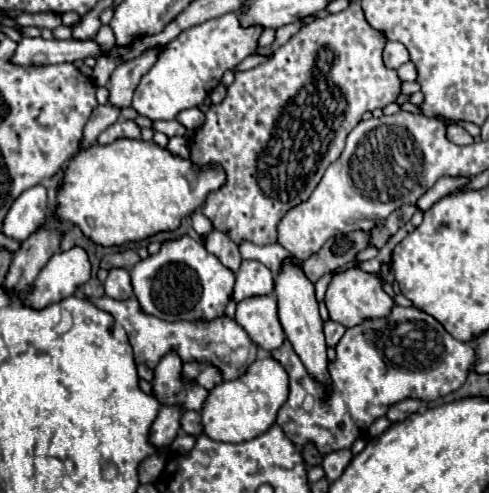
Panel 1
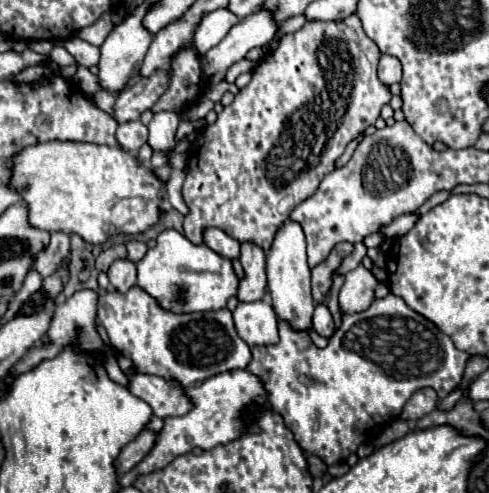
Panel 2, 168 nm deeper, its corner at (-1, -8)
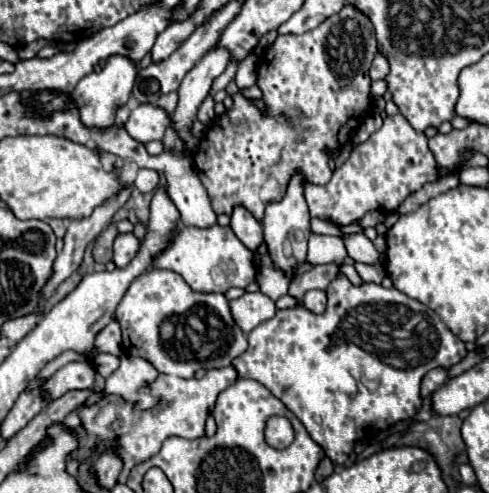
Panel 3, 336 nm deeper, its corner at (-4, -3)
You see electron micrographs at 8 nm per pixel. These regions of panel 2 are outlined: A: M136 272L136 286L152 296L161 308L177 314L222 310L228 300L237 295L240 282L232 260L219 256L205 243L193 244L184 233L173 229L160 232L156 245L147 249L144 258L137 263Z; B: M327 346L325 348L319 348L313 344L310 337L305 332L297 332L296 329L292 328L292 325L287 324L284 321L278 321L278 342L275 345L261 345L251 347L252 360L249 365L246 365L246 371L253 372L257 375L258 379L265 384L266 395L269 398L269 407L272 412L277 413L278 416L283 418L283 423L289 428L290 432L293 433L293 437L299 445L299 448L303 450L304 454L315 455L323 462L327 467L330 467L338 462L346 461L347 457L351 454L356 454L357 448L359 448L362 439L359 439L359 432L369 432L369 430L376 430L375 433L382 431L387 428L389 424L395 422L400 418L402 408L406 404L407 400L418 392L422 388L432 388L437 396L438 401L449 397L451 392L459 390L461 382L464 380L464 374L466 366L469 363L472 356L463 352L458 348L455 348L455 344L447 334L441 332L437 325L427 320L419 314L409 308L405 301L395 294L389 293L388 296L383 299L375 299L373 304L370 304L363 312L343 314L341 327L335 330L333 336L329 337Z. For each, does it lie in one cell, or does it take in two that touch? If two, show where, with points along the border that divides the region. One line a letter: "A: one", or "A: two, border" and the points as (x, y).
A: one
B: one

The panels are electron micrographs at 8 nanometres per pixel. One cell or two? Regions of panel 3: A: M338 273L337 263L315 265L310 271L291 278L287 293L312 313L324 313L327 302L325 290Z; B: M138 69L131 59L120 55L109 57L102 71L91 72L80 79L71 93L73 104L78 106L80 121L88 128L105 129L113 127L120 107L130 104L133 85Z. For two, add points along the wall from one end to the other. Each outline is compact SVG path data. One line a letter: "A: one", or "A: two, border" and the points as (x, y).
A: two, border (324, 290), (311, 288), (301, 297), (300, 302)
B: one

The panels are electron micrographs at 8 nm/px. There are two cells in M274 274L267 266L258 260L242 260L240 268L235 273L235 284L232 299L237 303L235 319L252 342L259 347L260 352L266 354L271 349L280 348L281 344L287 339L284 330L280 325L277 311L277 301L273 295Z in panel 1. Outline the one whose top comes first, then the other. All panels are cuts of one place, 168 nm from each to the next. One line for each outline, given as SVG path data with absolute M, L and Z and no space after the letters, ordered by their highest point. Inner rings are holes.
M242 260L235 273L232 299L241 302L252 296L273 294L274 274L258 260Z
M273 294L252 296L237 302L234 318L260 352L268 354L271 349L280 348L287 339L278 319L277 301Z

